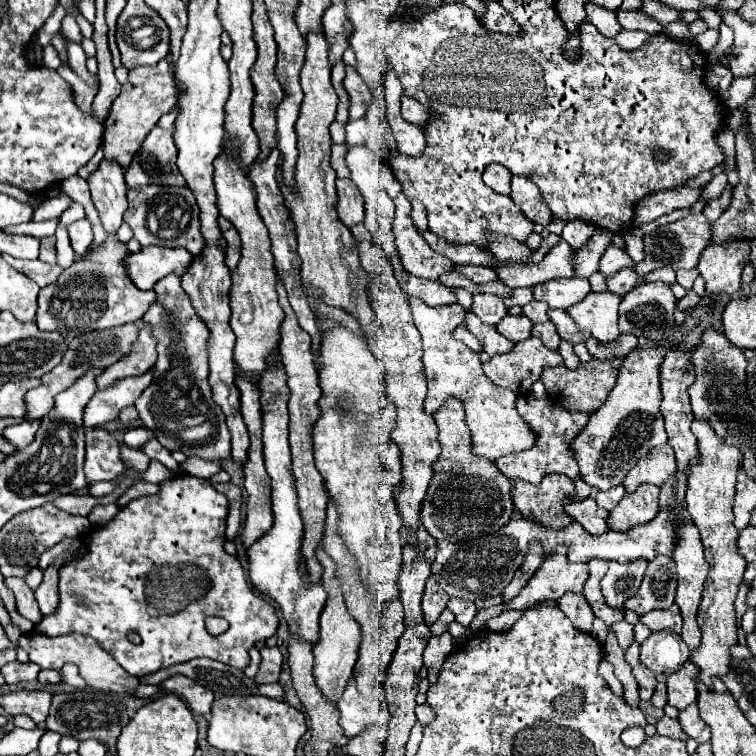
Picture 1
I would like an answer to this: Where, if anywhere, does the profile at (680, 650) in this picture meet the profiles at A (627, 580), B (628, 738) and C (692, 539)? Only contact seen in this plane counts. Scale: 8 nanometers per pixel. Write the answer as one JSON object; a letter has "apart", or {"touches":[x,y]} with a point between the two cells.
{"A":"apart","B":"apart","C":{"touches":[684,643]}}

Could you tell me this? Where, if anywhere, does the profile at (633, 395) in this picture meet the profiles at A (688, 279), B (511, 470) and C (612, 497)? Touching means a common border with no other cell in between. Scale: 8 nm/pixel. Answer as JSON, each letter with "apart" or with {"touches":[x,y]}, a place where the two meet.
{"A":"apart","B":{"touches":[573,450]},"C":{"touches":[608,489]}}

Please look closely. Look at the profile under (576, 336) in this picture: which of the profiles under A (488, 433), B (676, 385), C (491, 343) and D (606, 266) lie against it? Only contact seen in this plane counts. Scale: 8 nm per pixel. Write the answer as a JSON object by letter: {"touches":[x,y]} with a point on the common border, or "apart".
{"A":"apart","B":"apart","C":"apart","D":"apart"}

